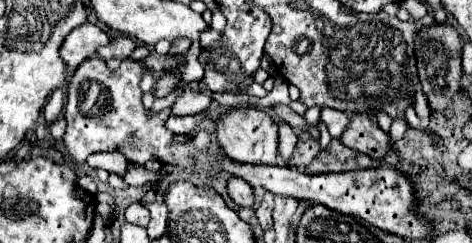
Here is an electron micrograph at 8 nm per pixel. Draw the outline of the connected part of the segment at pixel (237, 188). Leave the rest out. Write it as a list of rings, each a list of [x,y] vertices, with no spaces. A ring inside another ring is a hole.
[[[239,177],[229,179],[229,195],[239,207],[253,207],[255,197],[253,197],[253,187]]]

